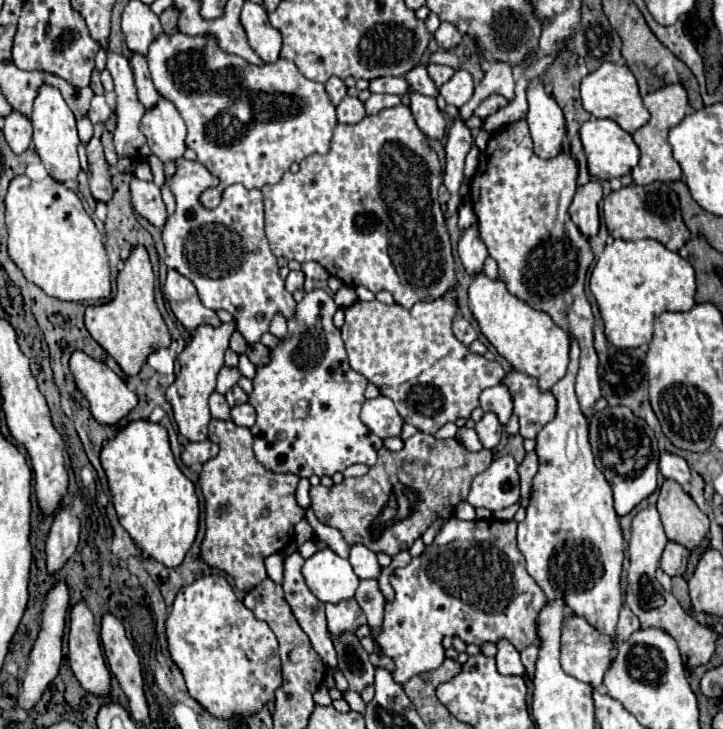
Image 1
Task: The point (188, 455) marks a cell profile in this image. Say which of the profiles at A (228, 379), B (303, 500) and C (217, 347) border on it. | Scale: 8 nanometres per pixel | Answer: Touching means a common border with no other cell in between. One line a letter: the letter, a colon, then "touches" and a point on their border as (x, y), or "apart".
A: apart
B: apart
C: touches (197, 441)

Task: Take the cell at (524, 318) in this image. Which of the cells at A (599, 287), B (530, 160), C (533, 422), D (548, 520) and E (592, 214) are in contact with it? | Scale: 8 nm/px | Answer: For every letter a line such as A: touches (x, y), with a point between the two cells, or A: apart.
A: apart
B: touches (533, 307)
C: touches (532, 377)
D: touches (566, 366)
E: apart

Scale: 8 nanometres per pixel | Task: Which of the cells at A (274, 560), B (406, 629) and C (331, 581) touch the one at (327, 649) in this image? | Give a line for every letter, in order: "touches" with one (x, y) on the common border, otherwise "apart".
A: touches (283, 569)
B: apart
C: touches (308, 586)

